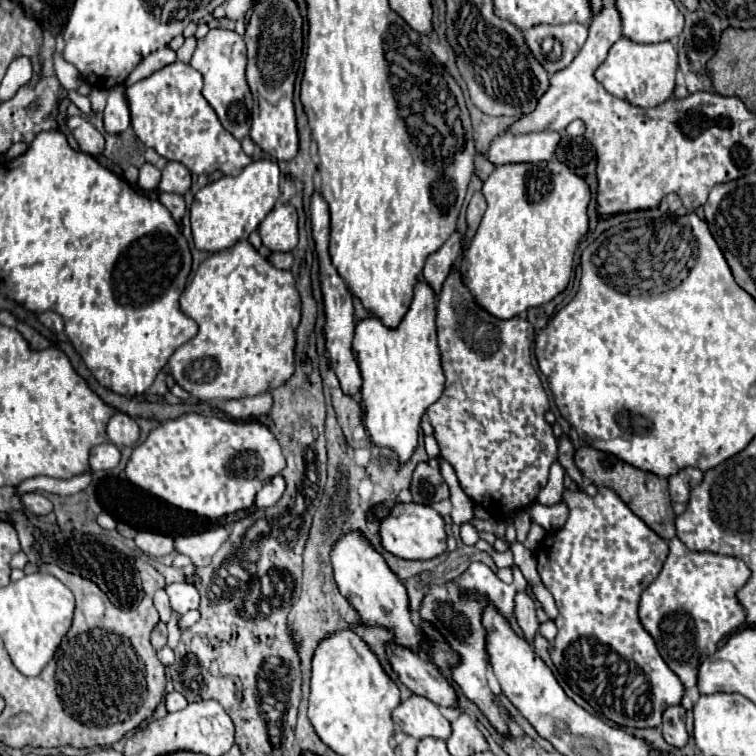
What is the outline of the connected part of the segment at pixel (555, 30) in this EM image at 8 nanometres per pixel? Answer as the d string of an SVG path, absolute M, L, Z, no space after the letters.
M570 22L564 26L540 24L524 30L524 40L540 66L554 74L566 68L588 38L588 26Z

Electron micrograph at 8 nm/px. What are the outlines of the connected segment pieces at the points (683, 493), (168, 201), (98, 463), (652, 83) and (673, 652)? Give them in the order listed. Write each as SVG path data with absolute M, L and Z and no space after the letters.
M684 468L678 474L668 478L668 486L670 486L670 496L672 502L688 502L690 498L690 490L696 488L704 478L704 472L698 468Z
M162 194L160 196L160 202L168 208L168 212L172 214L172 218L178 222L184 212L186 212L186 204L184 204L184 198L180 194Z
M112 442L94 446L90 450L90 470L92 472L96 472L96 470L112 470L112 468L118 466L118 462L120 462L120 450Z
M620 38L608 50L606 60L596 68L594 78L616 98L628 100L630 104L640 108L656 108L672 98L676 70L678 54L668 40L658 44L638 44L628 38Z
M672 538L668 546L670 552L662 572L642 592L640 622L654 638L668 668L686 688L692 688L698 682L702 660L718 650L718 642L724 636L744 624L746 610L736 594L752 572L740 558L714 552L692 552L678 538Z

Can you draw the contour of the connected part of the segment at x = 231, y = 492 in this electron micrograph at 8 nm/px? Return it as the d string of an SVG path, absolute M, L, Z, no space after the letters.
M184 414L176 420L166 420L154 428L148 438L134 448L128 464L126 478L140 486L142 490L166 500L172 506L194 512L204 518L224 518L238 510L254 506L256 494L264 486L262 476L276 476L286 466L284 454L280 450L274 434L260 422L234 422L204 414Z

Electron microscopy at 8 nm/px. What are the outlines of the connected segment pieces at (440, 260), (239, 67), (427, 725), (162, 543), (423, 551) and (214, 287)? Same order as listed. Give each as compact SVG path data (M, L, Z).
M454 232L434 254L426 258L424 264L424 280L432 286L432 290L438 294L442 288L442 282L446 280L450 266L456 262L460 254L460 232Z
M216 28L210 30L202 40L198 40L198 46L194 50L194 56L190 60L190 66L198 70L204 78L202 96L206 102L214 108L218 120L222 126L236 138L242 140L250 132L250 116L252 116L252 94L244 76L246 70L246 46L242 36L238 36L232 30Z
M412 694L406 702L398 704L392 712L392 720L402 732L414 736L416 740L426 736L446 740L450 736L450 722L442 716L440 708L418 694Z
M138 532L134 542L148 556L162 558L162 556L168 556L174 552L174 540L170 536L156 534L156 532Z
M396 504L392 512L380 522L380 538L384 550L404 560L428 560L446 552L444 520L432 506L424 504Z
M248 240L208 256L180 296L180 310L198 324L198 334L170 358L170 374L180 388L202 402L258 396L282 386L294 374L296 328L300 324L300 294L290 270L274 268Z

